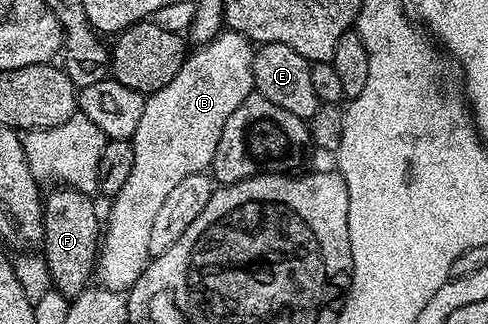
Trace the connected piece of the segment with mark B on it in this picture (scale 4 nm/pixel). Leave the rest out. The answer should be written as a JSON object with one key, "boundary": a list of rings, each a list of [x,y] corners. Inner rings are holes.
{"boundary":[[[221,32],[212,42],[202,43],[196,52],[188,53],[181,64],[181,72],[165,84],[156,94],[150,95],[143,103],[141,124],[130,139],[133,148],[133,172],[129,172],[129,181],[121,187],[121,192],[110,199],[111,211],[105,214],[105,229],[101,234],[101,245],[97,253],[97,282],[100,287],[118,292],[130,291],[147,266],[149,252],[149,232],[153,228],[153,219],[161,208],[161,203],[185,180],[185,176],[204,173],[210,167],[217,152],[217,140],[221,140],[221,128],[225,120],[237,112],[237,108],[254,91],[253,46],[243,34]]]}

